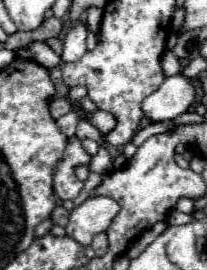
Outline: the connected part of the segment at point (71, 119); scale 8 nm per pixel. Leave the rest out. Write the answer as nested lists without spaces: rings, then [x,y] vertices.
[[[70,110],[70,112],[64,114],[62,118],[58,118],[56,124],[58,124],[58,128],[60,128],[60,132],[62,132],[64,136],[72,138],[74,132],[76,132],[76,124],[78,124],[80,118],[82,118],[82,112],[80,112],[80,110]]]

